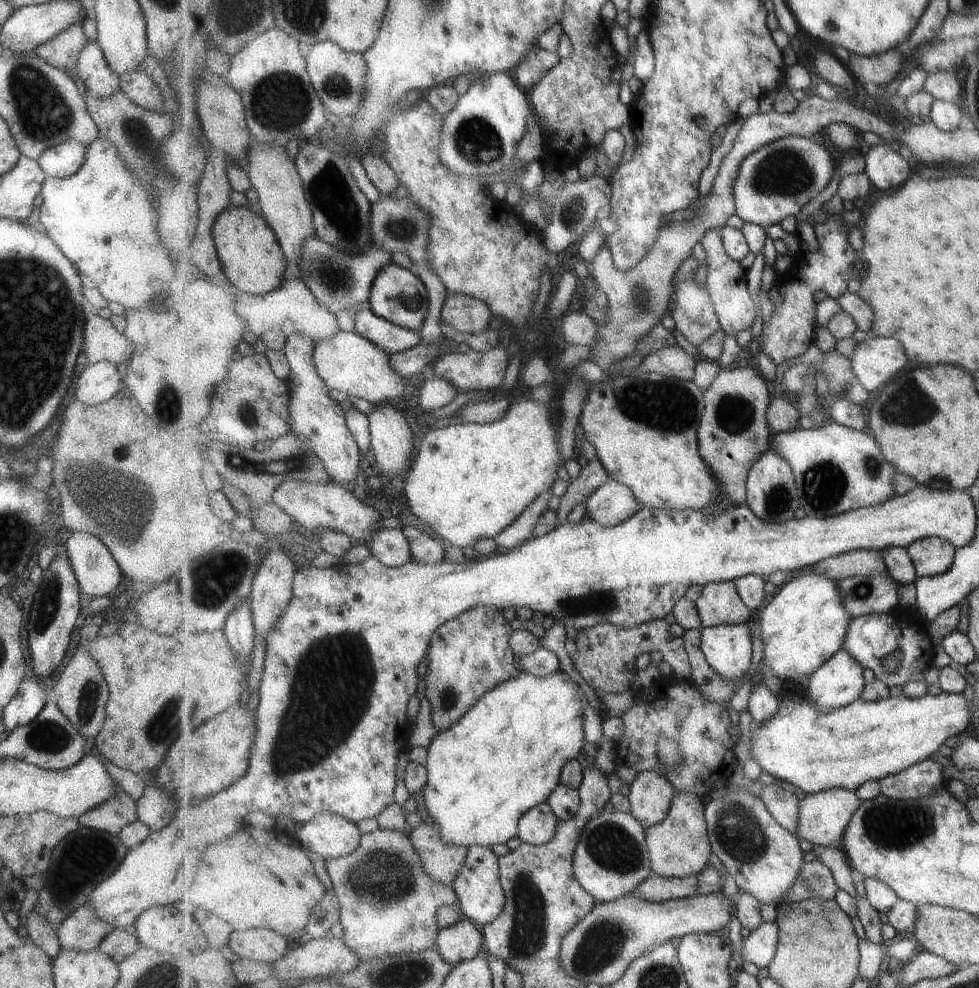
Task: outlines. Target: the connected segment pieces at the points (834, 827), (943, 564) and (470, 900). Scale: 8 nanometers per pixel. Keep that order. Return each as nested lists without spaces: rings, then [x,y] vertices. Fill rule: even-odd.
[[[831,789],[814,795],[805,795],[800,800],[800,811],[798,812],[798,836],[811,842],[812,845],[827,847],[839,838],[843,839],[845,828],[850,825],[854,814],[858,812],[862,800],[856,791],[847,789]]]
[[[931,537],[919,540],[907,548],[918,577],[946,574],[956,560],[957,548],[949,540]]]
[[[473,847],[468,850],[465,864],[455,879],[453,888],[458,894],[459,910],[480,927],[491,924],[503,912],[506,905],[499,859],[489,847]]]

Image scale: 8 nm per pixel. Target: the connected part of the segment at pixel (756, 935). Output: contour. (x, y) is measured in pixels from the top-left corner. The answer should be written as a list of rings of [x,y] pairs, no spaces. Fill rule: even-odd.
[[[763,923],[743,940],[742,960],[757,968],[767,968],[778,953],[780,928],[778,923]]]

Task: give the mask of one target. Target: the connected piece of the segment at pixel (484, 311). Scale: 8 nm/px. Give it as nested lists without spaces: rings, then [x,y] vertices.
[[[455,292],[447,295],[441,318],[443,324],[447,324],[455,331],[474,335],[488,328],[493,314],[482,300]]]

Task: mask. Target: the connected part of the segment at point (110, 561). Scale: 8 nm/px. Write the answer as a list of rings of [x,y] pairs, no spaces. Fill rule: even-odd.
[[[72,531],[64,549],[81,595],[95,598],[113,594],[122,574],[107,547],[96,536]]]

